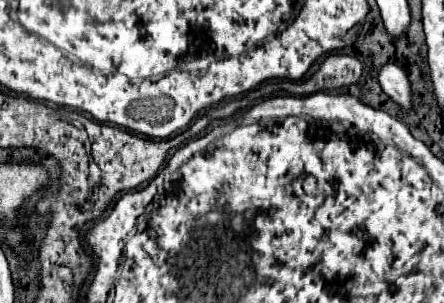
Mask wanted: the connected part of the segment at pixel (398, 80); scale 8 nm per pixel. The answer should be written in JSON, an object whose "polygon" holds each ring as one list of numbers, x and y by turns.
{"polygon":[[385,64,379,70,379,84,383,88,385,94,389,94,389,98,393,98,397,104,401,106,411,106,411,86,407,80,407,74,403,68,395,66,395,64]]}

